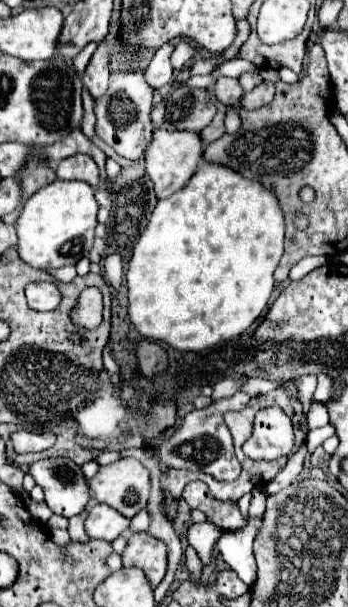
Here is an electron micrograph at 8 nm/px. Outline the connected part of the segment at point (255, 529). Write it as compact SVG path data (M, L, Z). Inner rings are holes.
M248 518L246 526L234 532L224 532L220 540L216 542L216 548L220 550L222 558L242 580L246 580L248 586L256 580L256 560L252 554L252 542L256 534L260 532L262 518Z

